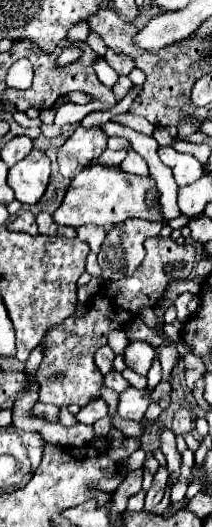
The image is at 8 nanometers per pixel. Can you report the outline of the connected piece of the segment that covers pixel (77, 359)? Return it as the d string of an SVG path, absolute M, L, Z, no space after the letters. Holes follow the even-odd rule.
M155 236L147 240L145 244L145 260L143 264L133 272L133 276L117 280L115 284L103 282L97 296L89 302L89 312L83 318L69 316L59 328L53 328L45 338L43 344L47 346L45 358L35 374L39 384L39 402L55 404L57 408L77 404L85 406L93 396L99 396L99 388L103 382L103 374L95 370L93 354L107 344L107 332L111 328L117 328L119 324L129 322L133 316L137 316L139 308L143 306L155 306L159 298L163 296L167 284L171 278L189 278L195 266L195 248L189 244L177 244L171 238ZM167 264L185 264L183 268L173 268L169 274L165 272Z

